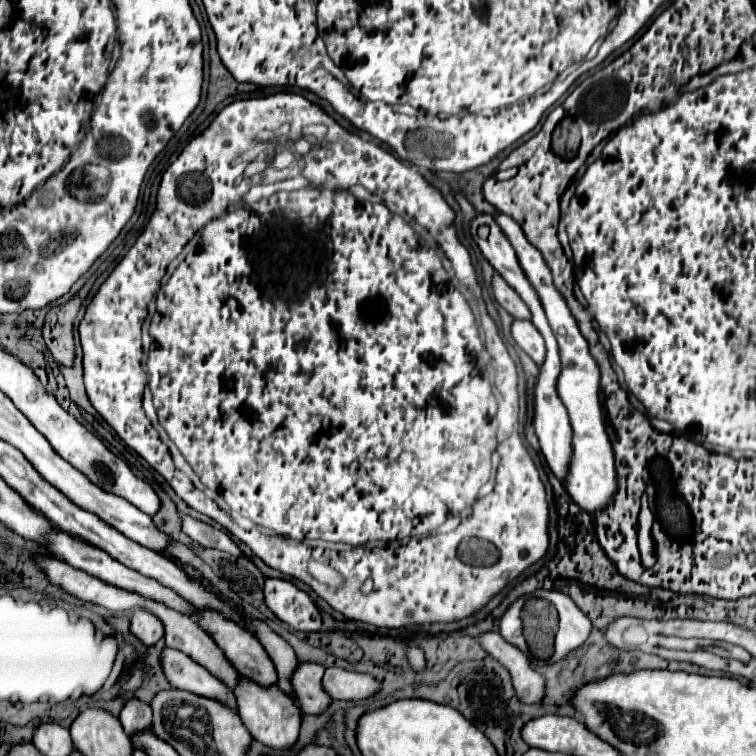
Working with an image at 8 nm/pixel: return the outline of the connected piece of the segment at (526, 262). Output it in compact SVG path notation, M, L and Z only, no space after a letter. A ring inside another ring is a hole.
M497 214L495 222L499 224L499 228L503 228L505 236L511 240L511 246L515 248L517 260L519 260L527 280L535 288L535 292L537 292L537 296L539 296L539 300L543 304L543 310L547 314L549 326L551 326L551 330L553 330L553 334L557 338L559 358L561 358L557 394L559 394L563 406L567 408L569 418L571 418L571 426L573 426L573 456L571 456L569 470L567 470L569 476L565 476L565 488L567 488L569 496L577 502L579 508L583 508L587 512L595 512L601 506L609 504L609 500L613 498L613 494L617 490L613 448L611 448L609 436L605 432L603 408L601 408L601 400L599 400L599 366L591 358L587 340L581 336L581 332L577 328L577 322L575 322L573 314L569 312L569 308L565 304L565 298L553 286L551 272L549 272L547 264L543 262L541 252L535 246L529 244L529 240L525 238L521 226L511 216Z

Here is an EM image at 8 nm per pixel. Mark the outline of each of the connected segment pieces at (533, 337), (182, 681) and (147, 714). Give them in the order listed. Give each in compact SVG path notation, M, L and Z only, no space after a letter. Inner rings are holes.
M515 318L511 322L511 336L535 360L535 364L543 362L543 358L545 358L545 342L543 342L541 334L533 328L533 324L529 320Z
M165 646L161 650L161 668L171 686L199 694L199 696L221 700L235 708L233 692L227 686L223 686L219 680L215 680L215 676L211 676L207 668L203 668L201 664L195 664L183 652Z
M129 698L121 708L119 722L123 724L123 730L127 734L135 734L139 730L151 728L151 708L149 708L149 704L145 704L137 698Z

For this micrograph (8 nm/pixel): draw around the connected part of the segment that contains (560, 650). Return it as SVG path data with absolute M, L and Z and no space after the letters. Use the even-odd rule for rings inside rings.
M535 590L535 594L545 596L545 600L549 600L559 614L559 630L555 634L555 652L551 656L551 662L557 662L587 640L591 632L591 620L577 608L577 604L567 594L559 590Z

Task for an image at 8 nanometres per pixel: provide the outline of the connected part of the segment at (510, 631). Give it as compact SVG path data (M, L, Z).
M515 602L505 610L505 614L499 620L499 632L503 634L503 638L511 644L515 644L519 650L523 650L525 654L529 654L527 650L527 642L523 638L523 626L519 620L519 614L515 612Z

